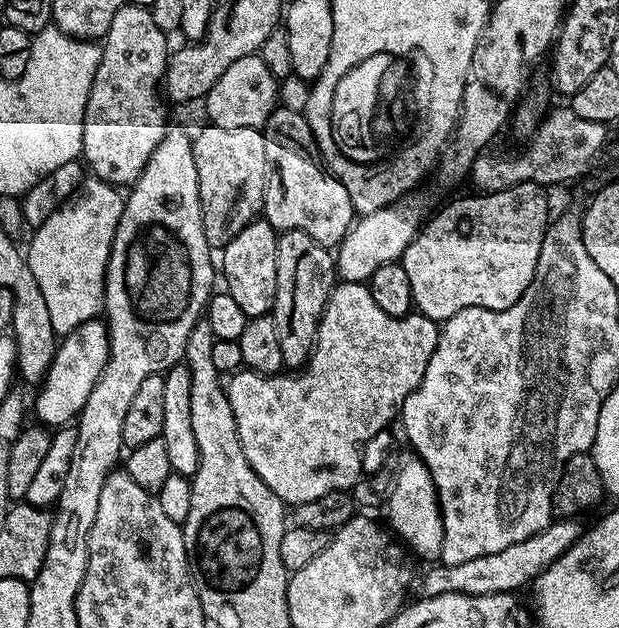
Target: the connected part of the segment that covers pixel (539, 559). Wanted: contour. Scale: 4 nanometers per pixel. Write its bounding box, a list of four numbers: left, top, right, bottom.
[420,518,583,596]

